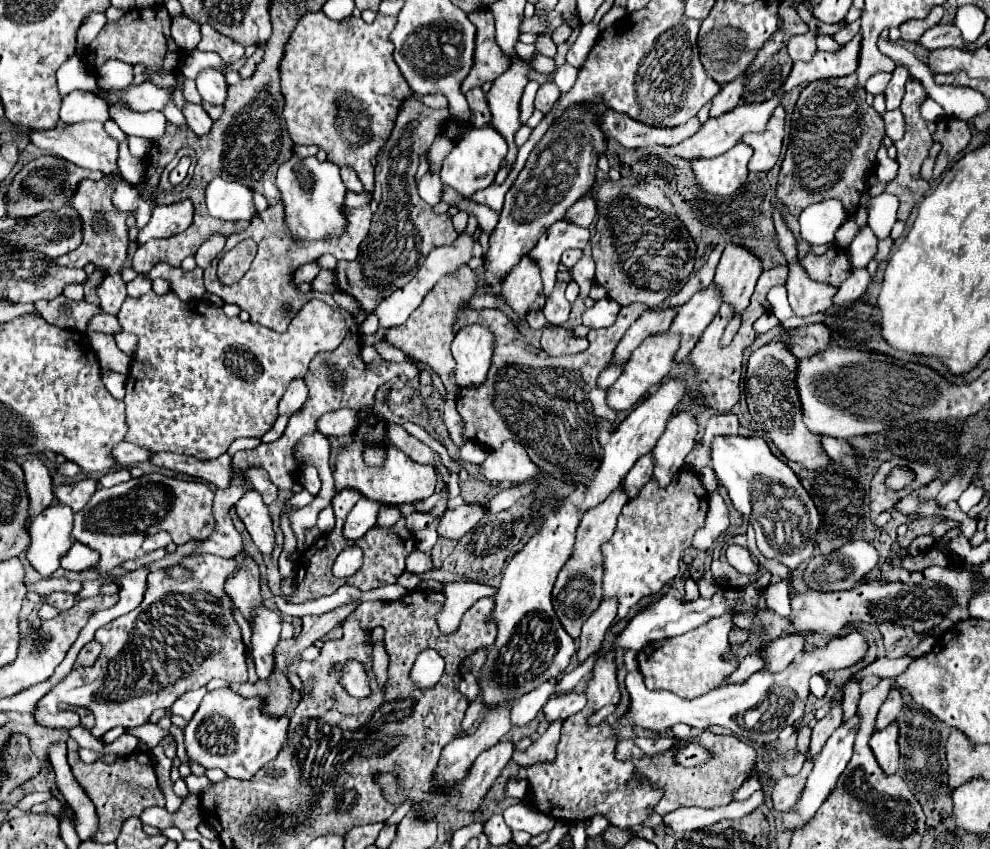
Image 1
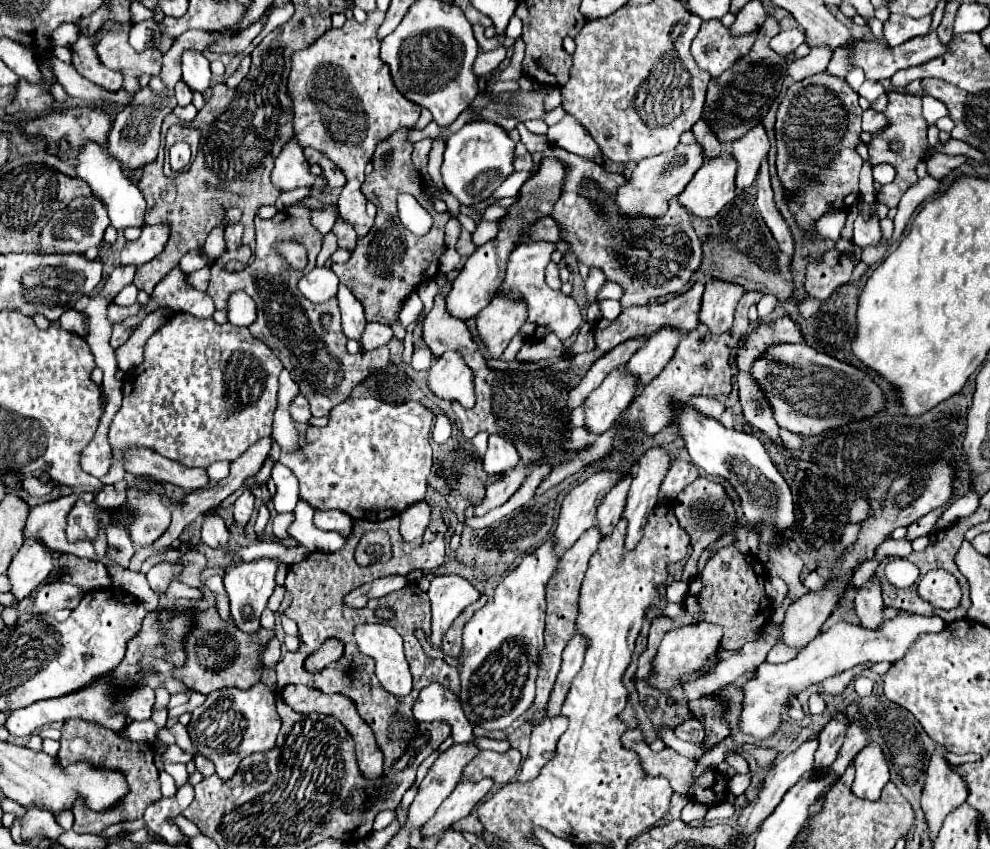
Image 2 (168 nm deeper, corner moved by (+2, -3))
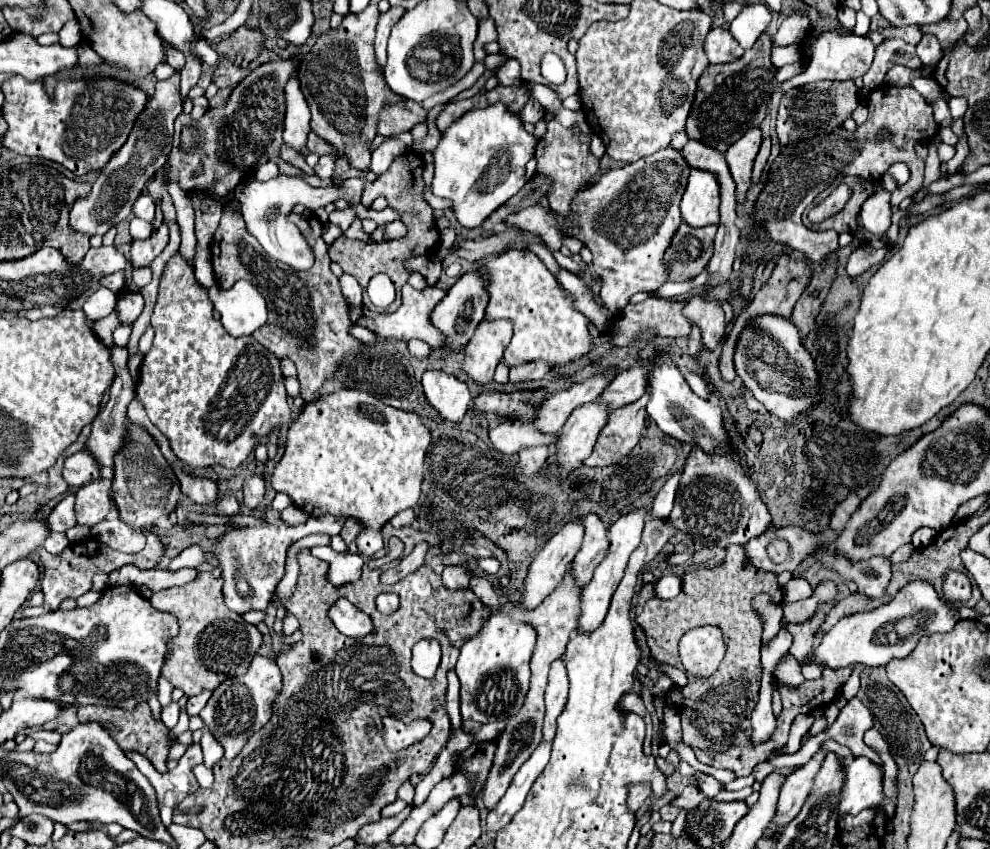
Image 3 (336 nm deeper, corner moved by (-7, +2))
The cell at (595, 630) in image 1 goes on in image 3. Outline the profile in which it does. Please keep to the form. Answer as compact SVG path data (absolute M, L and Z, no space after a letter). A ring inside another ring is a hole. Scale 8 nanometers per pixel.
M561 658L561 660L555 660L551 664L549 684L547 684L547 690L545 690L547 712L545 712L545 724L543 724L543 740L555 738L557 718L563 712L563 706L567 702L567 686L569 686L567 668L563 666L563 658Z

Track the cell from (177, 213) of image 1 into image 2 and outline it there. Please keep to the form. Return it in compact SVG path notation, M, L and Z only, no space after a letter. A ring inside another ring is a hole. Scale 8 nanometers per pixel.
M164 223L156 225L156 227L144 225L140 239L128 241L124 245L124 249L120 251L120 261L124 265L136 265L136 267L152 261L166 247L168 231L170 229Z

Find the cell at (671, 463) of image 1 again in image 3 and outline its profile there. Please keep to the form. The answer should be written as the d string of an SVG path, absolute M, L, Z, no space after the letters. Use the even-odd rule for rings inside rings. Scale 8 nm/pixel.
M639 506L633 512L621 516L615 524L611 524L611 528L609 528L609 540L611 540L609 552L607 552L605 560L595 568L595 574L593 574L591 582L583 590L579 628L591 632L591 630L595 630L603 622L603 618L607 614L607 608L609 608L609 602L611 602L611 596L613 596L615 588L619 586L619 582L623 578L623 570L625 570L627 562L629 562L629 556L639 546L639 538L641 538L641 532L643 532L643 526L645 526L647 516L649 516L649 510L643 508L643 506Z

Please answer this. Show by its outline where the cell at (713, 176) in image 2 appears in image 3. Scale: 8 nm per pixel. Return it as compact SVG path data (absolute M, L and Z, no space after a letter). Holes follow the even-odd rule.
M691 170L681 200L681 218L695 228L719 224L719 180L705 170Z

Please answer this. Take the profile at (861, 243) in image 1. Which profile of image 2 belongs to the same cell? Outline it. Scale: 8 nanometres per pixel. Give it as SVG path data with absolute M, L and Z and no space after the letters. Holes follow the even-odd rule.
M864 215L856 217L856 221L854 221L854 243L858 247L874 245L880 241L880 237L882 237L880 221L874 215L870 219L866 219Z

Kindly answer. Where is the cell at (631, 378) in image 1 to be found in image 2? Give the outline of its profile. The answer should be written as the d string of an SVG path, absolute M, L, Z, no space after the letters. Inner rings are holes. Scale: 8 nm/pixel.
M622 367L612 371L608 379L588 395L584 403L584 427L596 435L608 431L622 411L626 411L636 391L638 385L622 371Z

